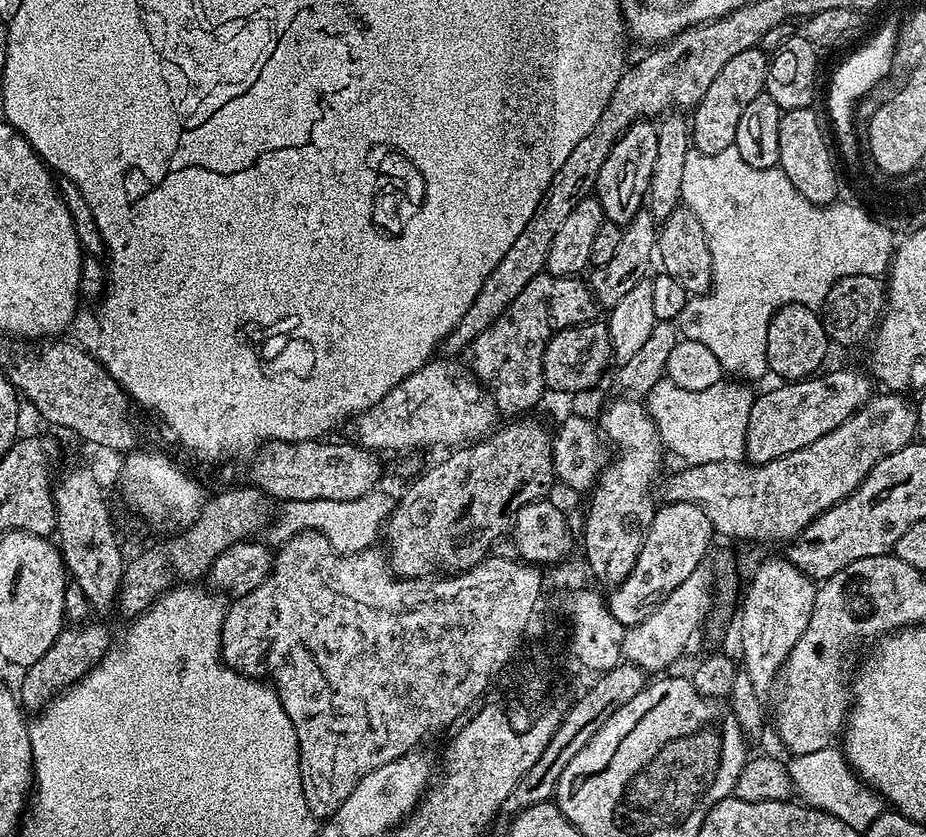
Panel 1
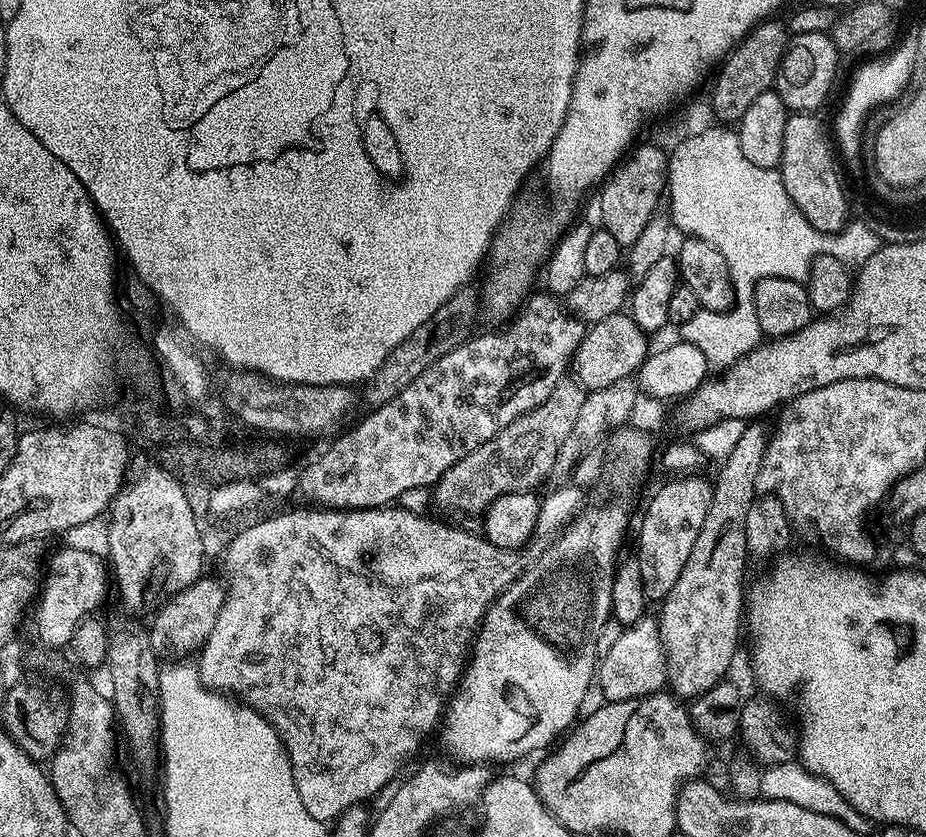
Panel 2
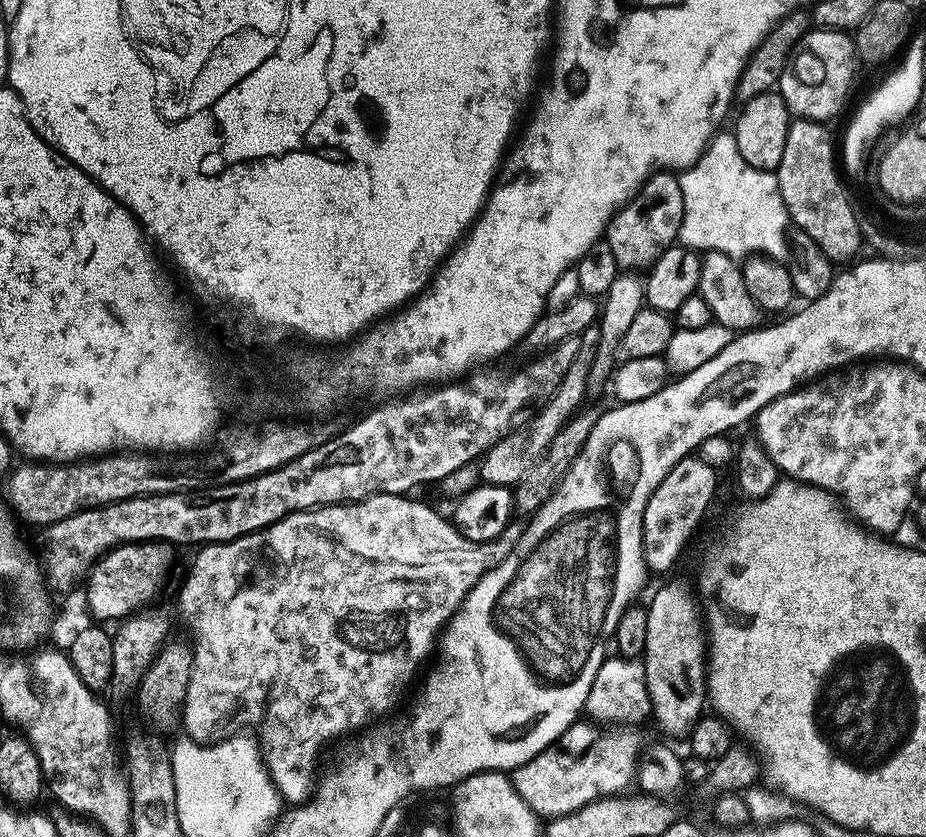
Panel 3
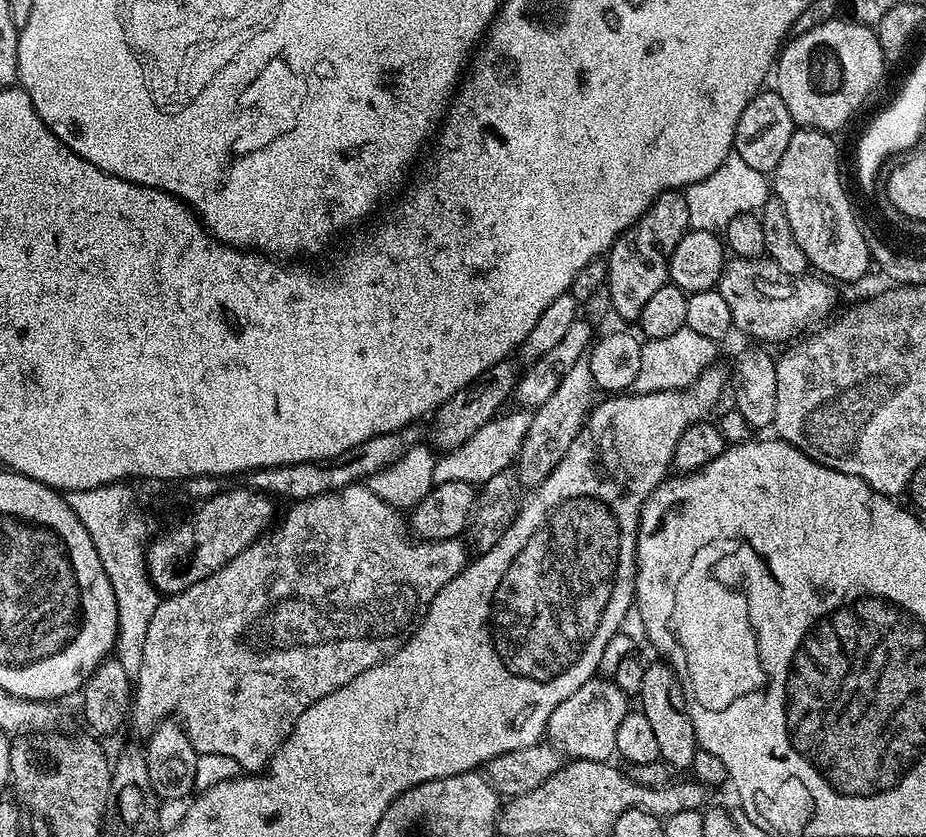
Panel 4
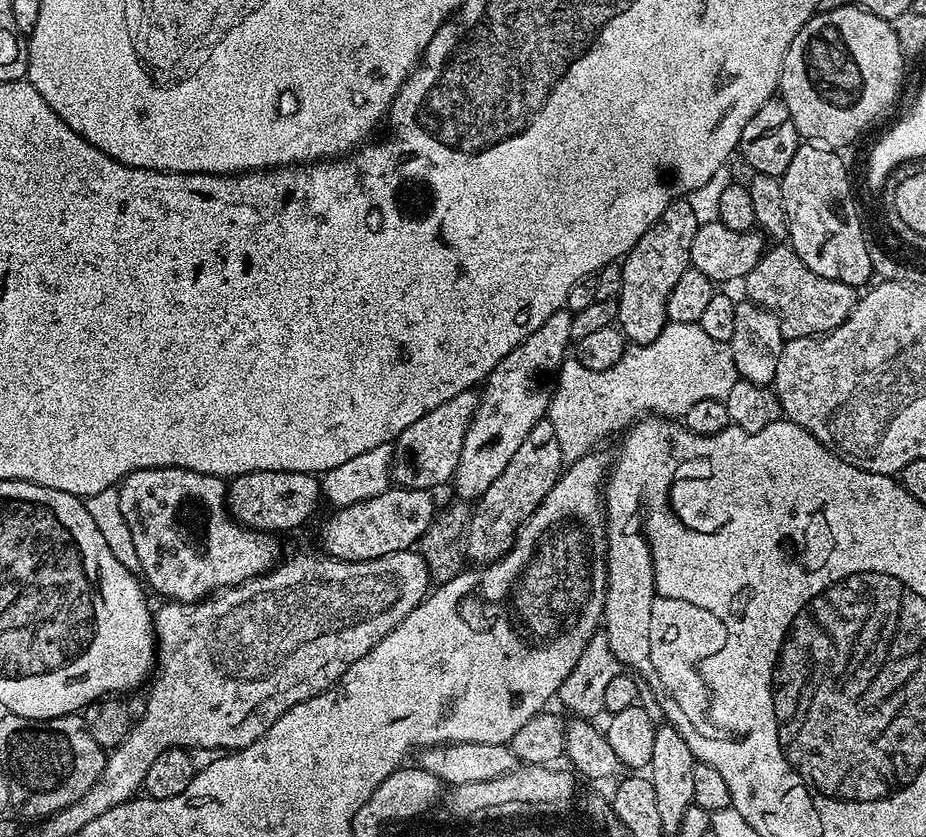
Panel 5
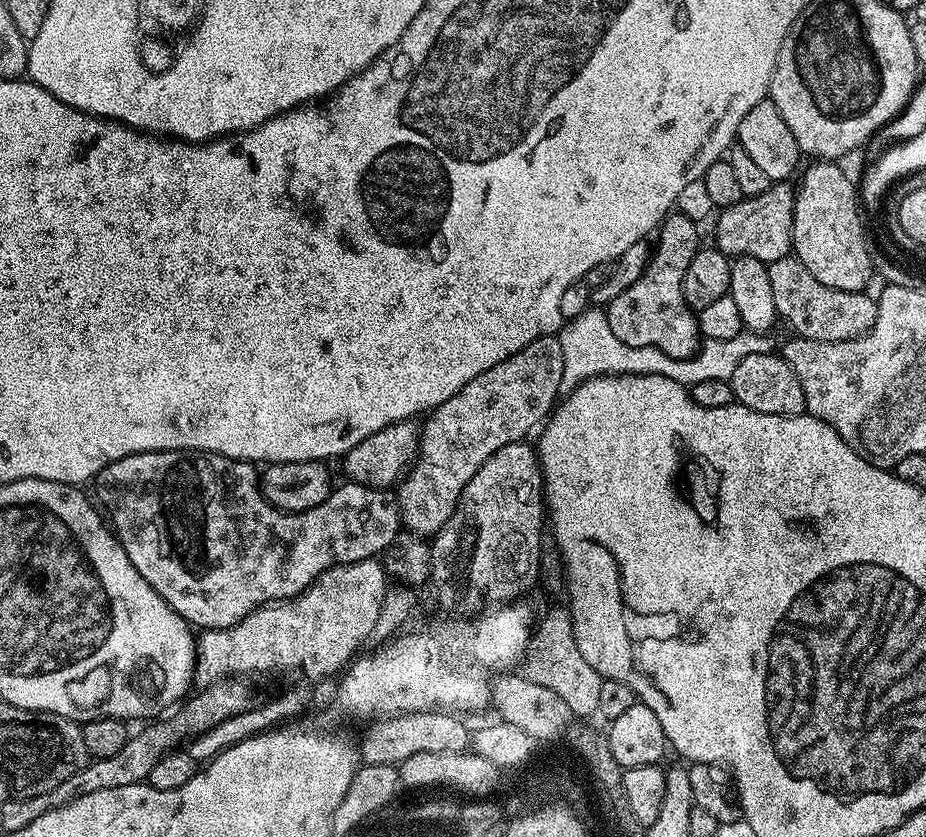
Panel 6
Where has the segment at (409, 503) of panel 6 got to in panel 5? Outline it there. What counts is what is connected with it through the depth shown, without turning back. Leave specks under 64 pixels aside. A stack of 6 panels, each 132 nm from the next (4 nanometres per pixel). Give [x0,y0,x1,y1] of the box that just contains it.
[454,310,573,502]

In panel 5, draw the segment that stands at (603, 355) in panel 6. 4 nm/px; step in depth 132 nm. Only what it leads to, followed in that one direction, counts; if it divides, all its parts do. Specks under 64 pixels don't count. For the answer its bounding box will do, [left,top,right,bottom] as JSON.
[546,322,737,461]

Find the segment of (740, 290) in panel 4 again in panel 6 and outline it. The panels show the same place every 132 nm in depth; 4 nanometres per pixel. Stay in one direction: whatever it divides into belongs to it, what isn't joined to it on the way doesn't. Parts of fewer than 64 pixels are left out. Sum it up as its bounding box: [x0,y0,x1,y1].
[767,254,876,342]

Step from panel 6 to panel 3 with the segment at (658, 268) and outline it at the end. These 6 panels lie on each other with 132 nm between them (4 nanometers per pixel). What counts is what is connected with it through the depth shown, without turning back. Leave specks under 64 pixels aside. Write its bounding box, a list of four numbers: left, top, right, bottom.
[606,170,684,274]

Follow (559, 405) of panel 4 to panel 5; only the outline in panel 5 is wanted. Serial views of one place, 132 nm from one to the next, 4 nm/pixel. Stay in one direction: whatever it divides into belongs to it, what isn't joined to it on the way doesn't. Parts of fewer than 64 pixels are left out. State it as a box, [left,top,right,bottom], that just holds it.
[462,422,564,565]

